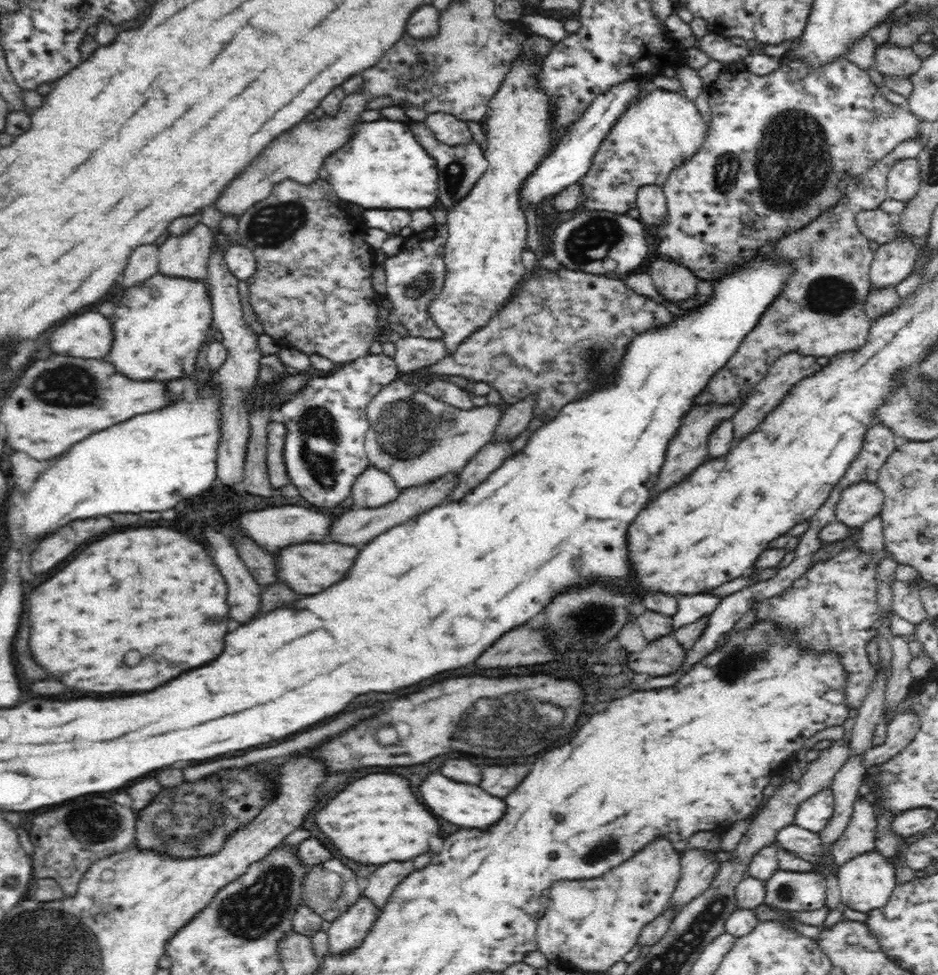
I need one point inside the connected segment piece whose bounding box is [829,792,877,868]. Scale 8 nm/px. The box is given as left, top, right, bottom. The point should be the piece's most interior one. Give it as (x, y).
(857, 839)

